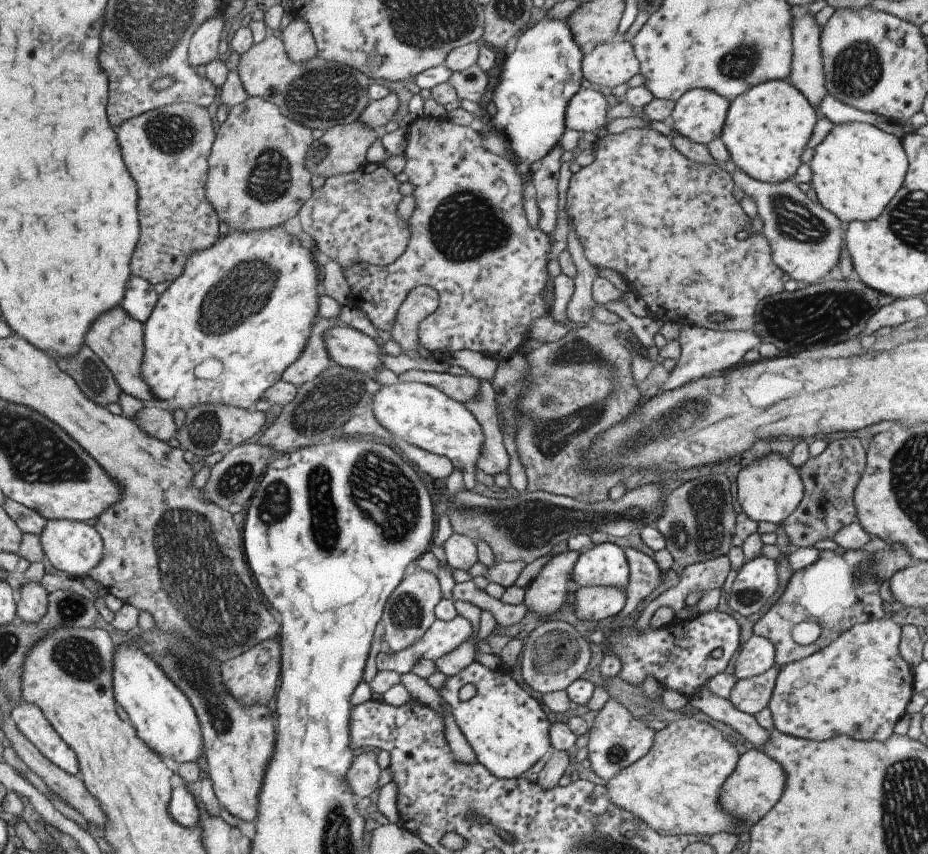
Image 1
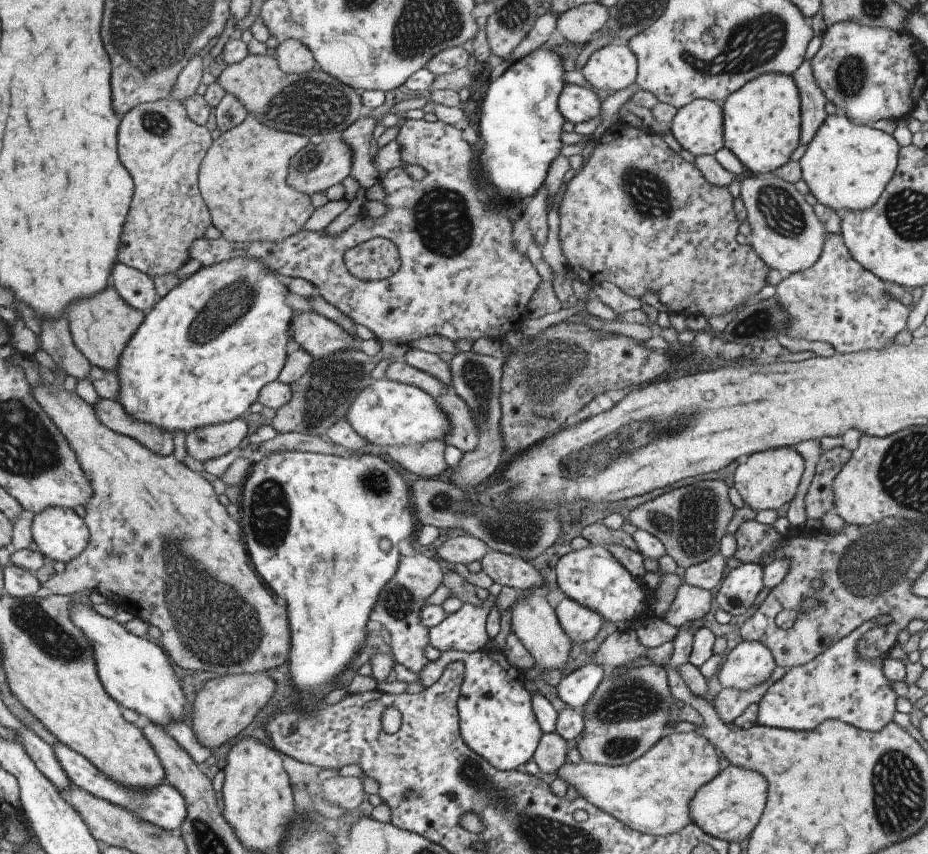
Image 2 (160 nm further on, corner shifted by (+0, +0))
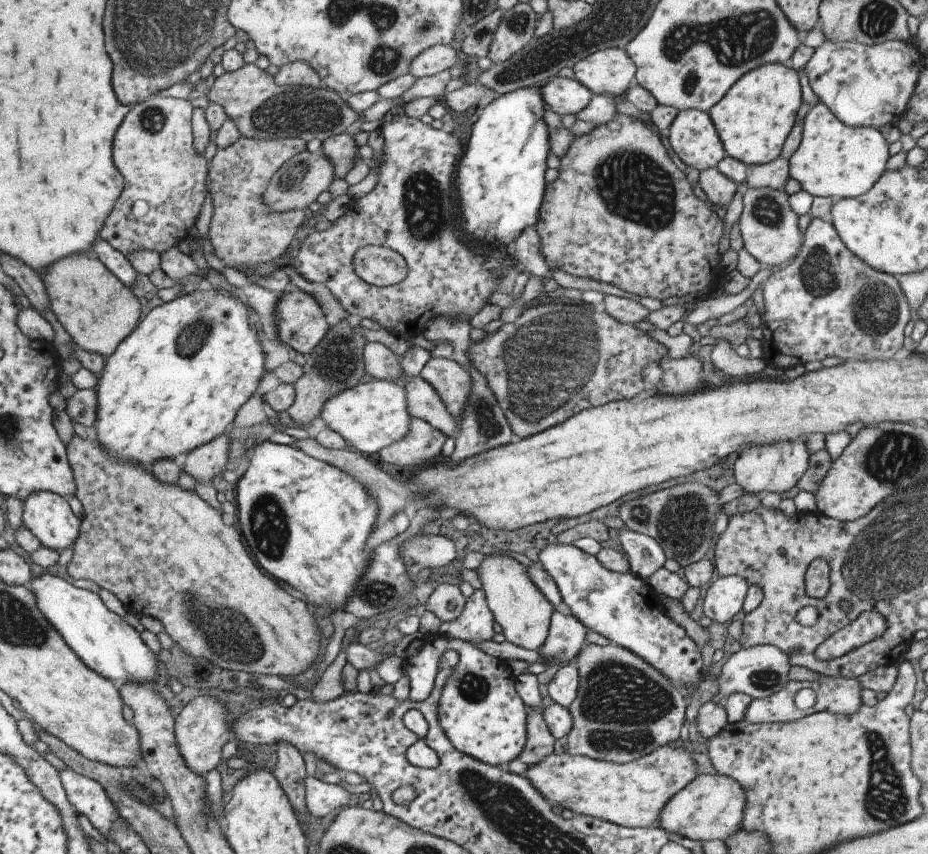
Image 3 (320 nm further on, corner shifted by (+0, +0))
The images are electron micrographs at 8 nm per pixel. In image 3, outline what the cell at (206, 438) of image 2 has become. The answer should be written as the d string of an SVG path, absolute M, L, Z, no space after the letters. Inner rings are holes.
M224 434L189 451L179 468L189 474L197 485L207 485L226 466L227 437Z

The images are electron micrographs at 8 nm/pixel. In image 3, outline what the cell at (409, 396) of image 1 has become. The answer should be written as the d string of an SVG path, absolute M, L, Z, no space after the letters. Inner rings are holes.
M372 379L329 396L321 405L317 417L323 420L327 429L341 436L347 446L361 454L371 454L406 436L411 416L406 411L404 390L399 383Z

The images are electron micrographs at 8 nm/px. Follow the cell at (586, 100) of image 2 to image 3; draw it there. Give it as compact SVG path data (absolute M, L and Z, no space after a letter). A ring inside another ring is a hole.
M558 76L538 87L538 93L545 106L558 115L577 114L593 95L575 79Z

